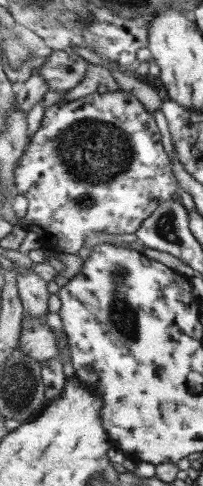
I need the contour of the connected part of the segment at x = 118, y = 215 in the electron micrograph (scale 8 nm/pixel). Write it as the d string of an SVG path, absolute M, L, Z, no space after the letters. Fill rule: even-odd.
M118 90L117 92L105 92L104 94L93 92L76 101L66 102L64 104L51 105L46 109L45 115L42 117L41 126L30 139L28 149L21 156L21 161L17 162L16 189L28 201L28 208L25 217L19 220L21 230L26 233L33 231L38 234L41 246L51 252L62 253L79 253L85 245L85 241L93 235L93 233L111 233L113 235L123 233L135 233L144 225L144 221L149 219L151 215L157 211L161 203L178 199L177 189L180 185L174 177L172 164L169 161L169 155L161 143L161 131L157 127L155 115L149 113L145 109L145 105L129 91Z

